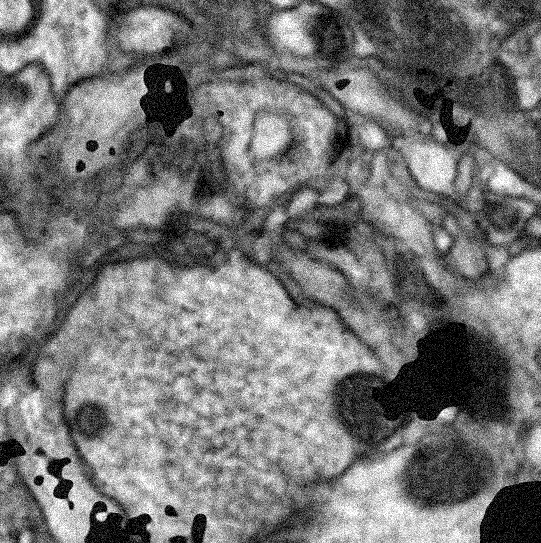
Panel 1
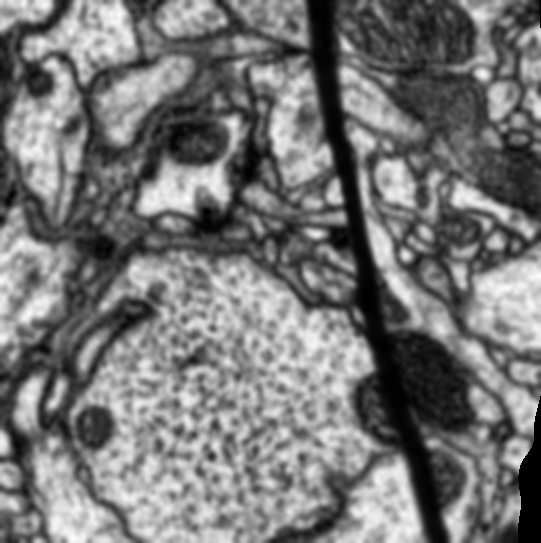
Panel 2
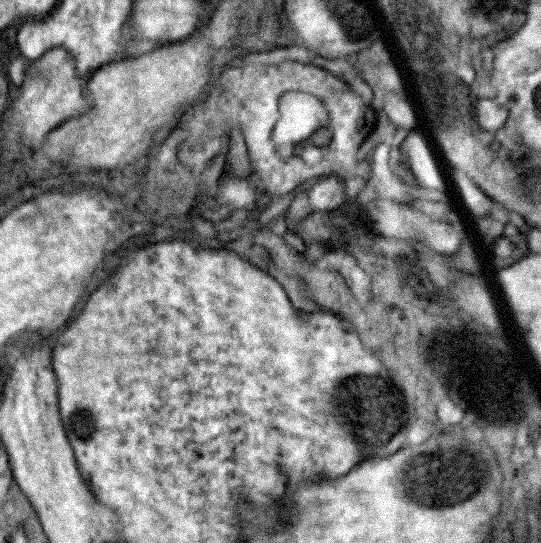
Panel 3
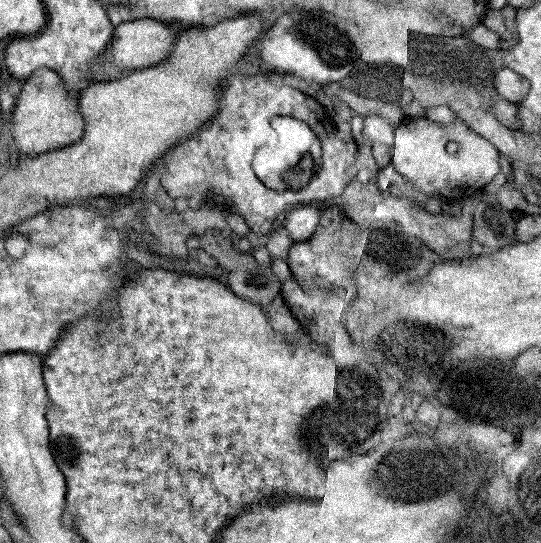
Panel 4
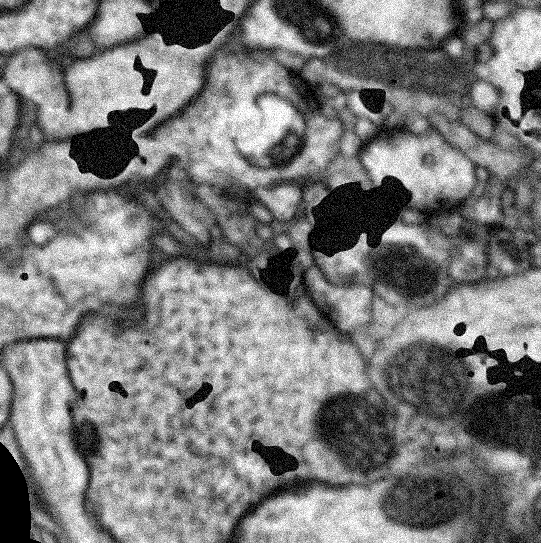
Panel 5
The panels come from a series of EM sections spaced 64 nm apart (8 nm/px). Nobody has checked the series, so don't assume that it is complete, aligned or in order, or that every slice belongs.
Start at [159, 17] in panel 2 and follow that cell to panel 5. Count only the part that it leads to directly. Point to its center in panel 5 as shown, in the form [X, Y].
[122, 19]

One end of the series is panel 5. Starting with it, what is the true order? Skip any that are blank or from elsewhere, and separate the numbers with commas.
5, 4, 3, 1, 2

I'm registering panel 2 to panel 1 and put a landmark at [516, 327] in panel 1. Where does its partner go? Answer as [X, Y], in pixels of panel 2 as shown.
[484, 340]

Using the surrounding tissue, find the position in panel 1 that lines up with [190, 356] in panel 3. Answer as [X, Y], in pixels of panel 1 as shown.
[193, 352]

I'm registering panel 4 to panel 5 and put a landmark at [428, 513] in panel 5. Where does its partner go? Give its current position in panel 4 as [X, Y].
[412, 490]

